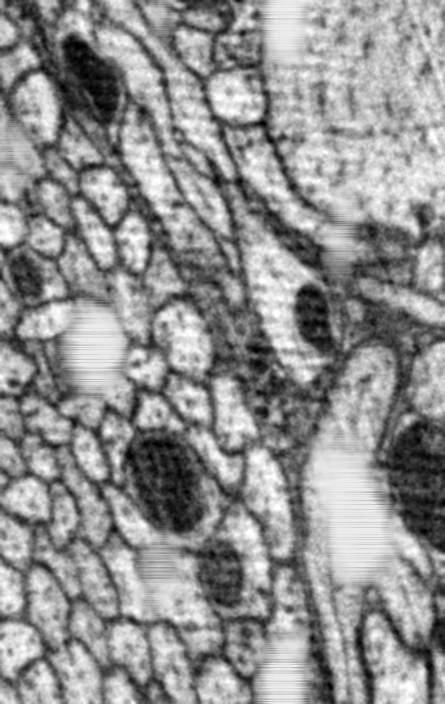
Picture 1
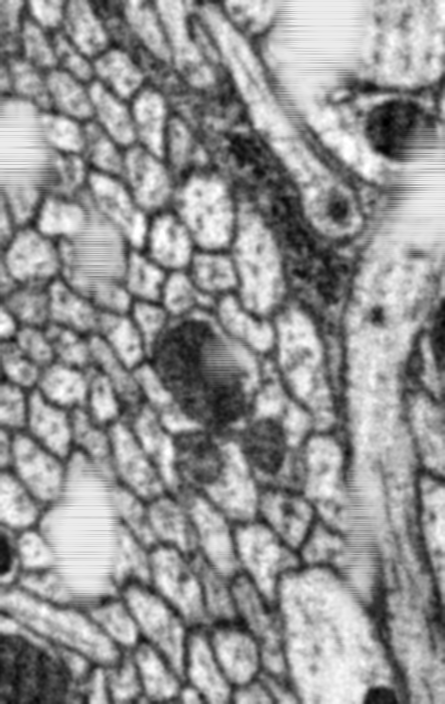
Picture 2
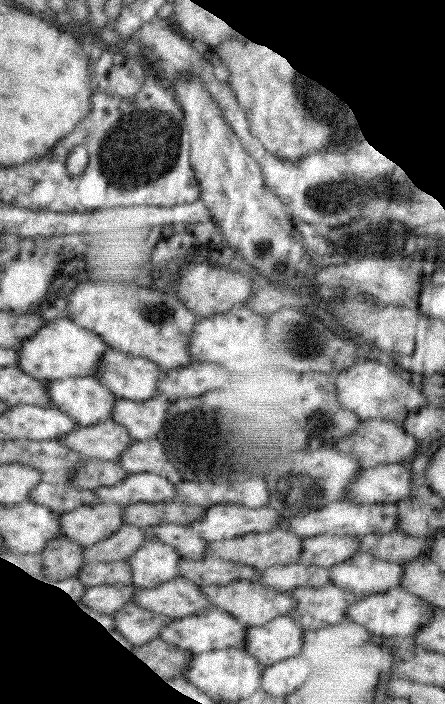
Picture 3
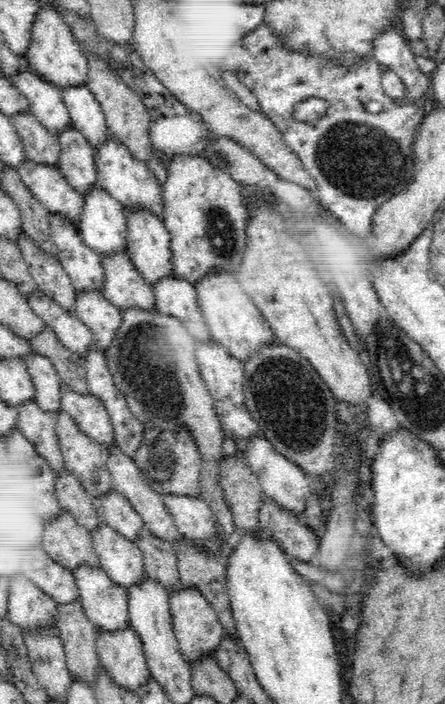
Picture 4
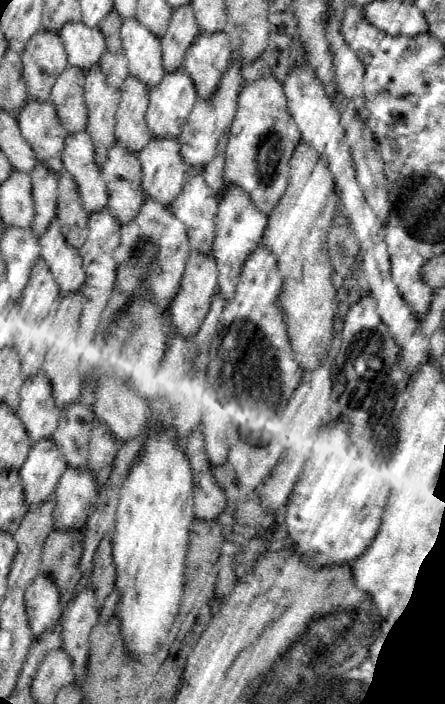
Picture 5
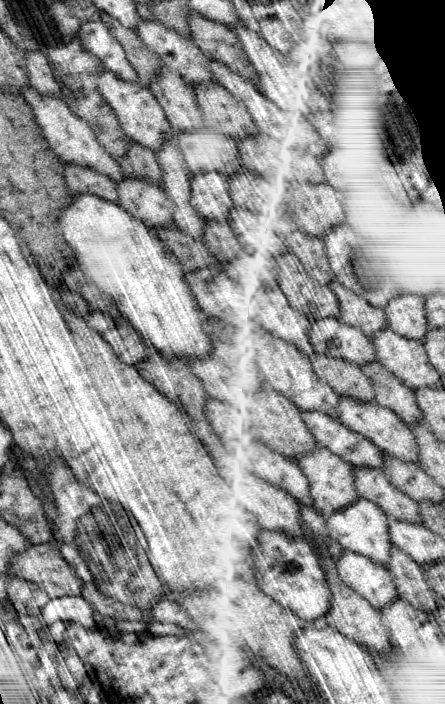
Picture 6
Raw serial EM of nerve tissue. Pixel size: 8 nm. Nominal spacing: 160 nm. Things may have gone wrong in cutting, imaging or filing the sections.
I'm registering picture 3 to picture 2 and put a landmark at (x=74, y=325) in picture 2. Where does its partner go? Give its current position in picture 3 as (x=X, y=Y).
(x=130, y=532)

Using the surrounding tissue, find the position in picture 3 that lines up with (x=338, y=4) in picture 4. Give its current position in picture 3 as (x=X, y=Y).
(x=2, y=77)

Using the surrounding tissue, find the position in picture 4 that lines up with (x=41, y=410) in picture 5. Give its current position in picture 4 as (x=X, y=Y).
(x=109, y=529)

